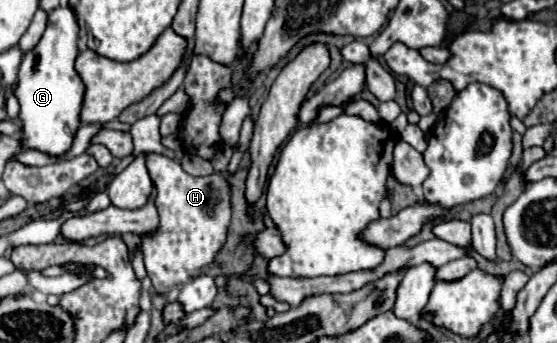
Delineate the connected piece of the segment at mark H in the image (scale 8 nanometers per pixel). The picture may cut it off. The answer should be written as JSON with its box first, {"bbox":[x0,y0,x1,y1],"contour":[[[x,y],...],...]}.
{"bbox":[140,153,232,293],"contour":[[[154,153],[146,155],[146,167],[154,183],[154,205],[160,221],[152,233],[140,235],[142,253],[154,291],[168,293],[212,263],[224,247],[232,215],[230,183],[218,171],[206,177],[188,175],[178,161]]]}

